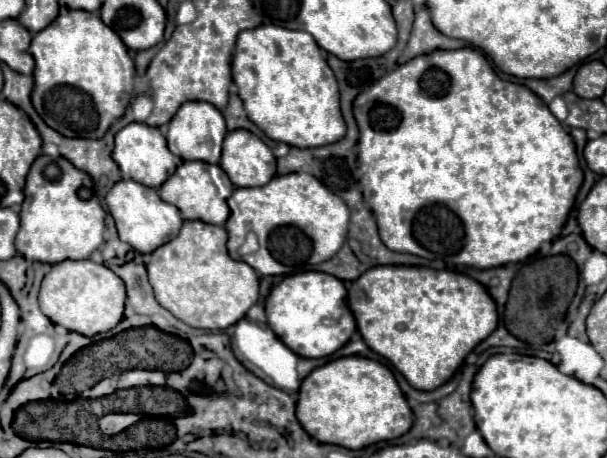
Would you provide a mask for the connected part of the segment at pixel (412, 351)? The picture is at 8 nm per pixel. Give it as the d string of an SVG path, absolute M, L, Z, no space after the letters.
M374 266L348 284L348 304L364 342L376 354L390 360L410 386L418 390L434 390L448 382L462 366L464 358L488 338L498 324L496 304L480 282L464 274L426 266Z

